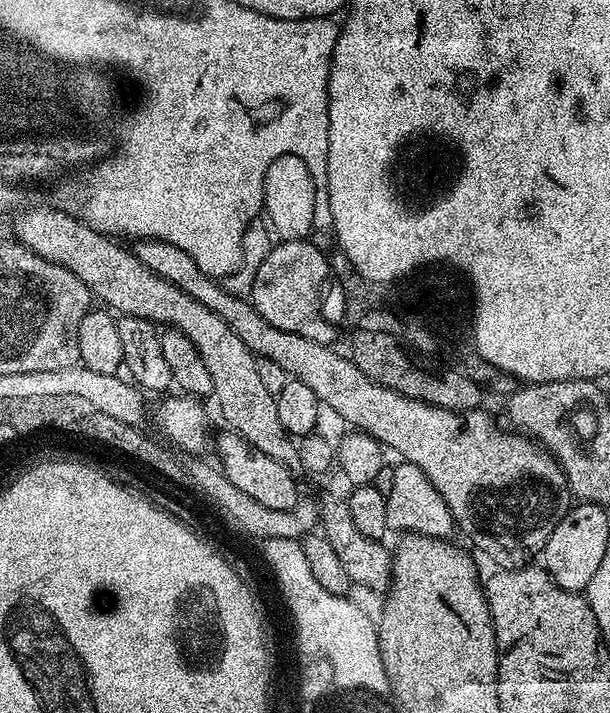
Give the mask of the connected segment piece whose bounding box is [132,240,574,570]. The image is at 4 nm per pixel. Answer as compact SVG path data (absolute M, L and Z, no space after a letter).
M142 240L133 245L132 251L150 270L172 284L177 284L182 291L190 294L190 298L202 302L202 306L214 310L214 314L218 314L218 318L222 318L222 322L226 322L226 326L230 326L230 330L234 330L234 334L238 334L238 338L246 342L246 346L252 349L256 357L270 358L270 362L275 362L282 366L282 370L286 370L289 378L306 382L306 386L310 386L310 390L314 390L314 394L318 394L318 398L327 407L329 404L346 423L352 424L348 426L373 436L382 446L389 449L392 447L407 463L418 466L418 470L422 470L426 478L434 482L434 490L442 494L455 527L459 531L461 528L472 539L473 546L478 551L485 552L496 563L497 569L527 568L535 561L532 560L535 556L537 559L543 553L550 534L554 534L554 526L558 526L574 500L562 466L543 444L519 431L503 432L496 428L495 422L484 410L451 412L421 400L406 398L362 374L362 370L358 370L358 366L345 353L343 356L342 353L335 352L335 347L302 338L302 334L283 332L278 330L278 326L270 326L270 322L266 322L266 318L258 314L252 303L227 293L220 282L198 270L194 260L176 246L160 240Z

